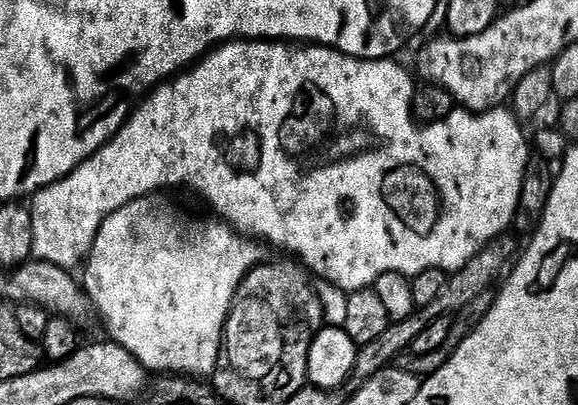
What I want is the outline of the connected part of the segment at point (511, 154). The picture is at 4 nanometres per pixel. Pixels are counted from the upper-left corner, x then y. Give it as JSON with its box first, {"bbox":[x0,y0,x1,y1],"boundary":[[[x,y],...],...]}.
{"bbox":[30,40,530,292],"boundary":[[[267,40],[226,42],[223,46],[208,51],[195,66],[184,73],[161,82],[137,105],[141,105],[137,110],[131,111],[123,128],[102,149],[94,152],[94,156],[78,164],[78,168],[74,168],[74,172],[70,172],[62,180],[31,195],[30,209],[34,220],[33,255],[39,261],[58,264],[63,270],[79,267],[92,250],[102,224],[110,215],[118,212],[118,208],[130,204],[135,198],[147,198],[157,192],[164,192],[167,186],[189,186],[190,189],[197,190],[217,210],[215,213],[237,234],[252,240],[263,240],[265,243],[273,242],[274,245],[289,250],[292,253],[289,255],[299,259],[317,279],[349,292],[375,287],[376,278],[388,270],[405,276],[415,276],[427,270],[458,271],[470,264],[470,260],[474,260],[474,256],[478,256],[482,248],[495,242],[513,225],[519,208],[523,176],[530,159],[530,138],[528,134],[524,135],[524,130],[520,127],[523,126],[521,119],[508,108],[483,112],[456,108],[450,116],[446,116],[446,120],[418,124],[412,117],[413,89],[414,81],[412,82],[411,76],[396,60],[355,58],[331,50],[329,46],[315,44],[289,44]]]}

